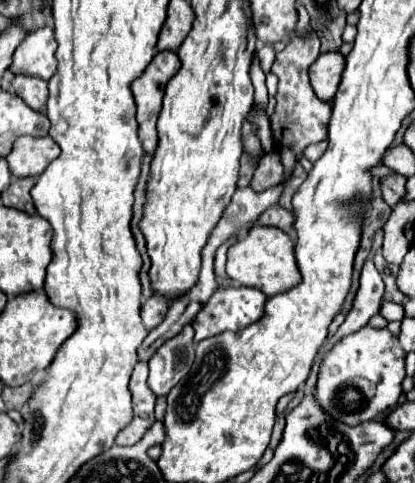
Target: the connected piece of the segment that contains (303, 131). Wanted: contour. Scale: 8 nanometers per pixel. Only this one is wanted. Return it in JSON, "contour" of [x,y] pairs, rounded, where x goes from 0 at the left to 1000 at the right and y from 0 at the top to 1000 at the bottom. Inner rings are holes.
{"contour":[[[749,60],[735,72],[706,72],[692,89],[692,97],[667,110],[667,122],[653,139],[653,151],[672,159],[667,176],[667,217],[663,234],[648,242],[648,263],[658,280],[658,308],[682,313],[696,308],[711,321],[725,321],[730,308],[749,296],[769,296],[788,284],[788,251],[798,242],[798,217],[778,213],[759,201],[749,176],[745,176],[745,155],[740,143],[745,135],[769,118],[769,77]]]}

